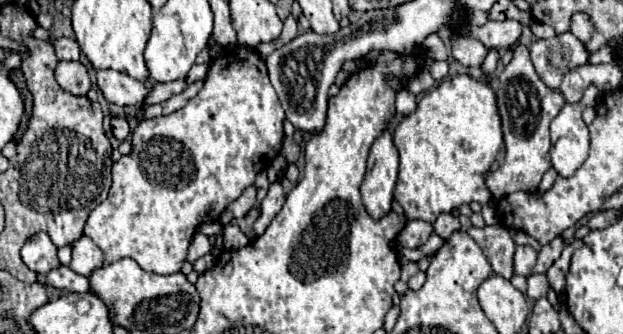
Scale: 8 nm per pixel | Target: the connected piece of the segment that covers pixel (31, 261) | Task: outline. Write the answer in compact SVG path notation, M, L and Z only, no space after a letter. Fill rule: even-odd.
M38 232L26 240L26 244L22 246L22 260L38 276L44 276L52 268L60 266L56 258L56 246L44 232Z

